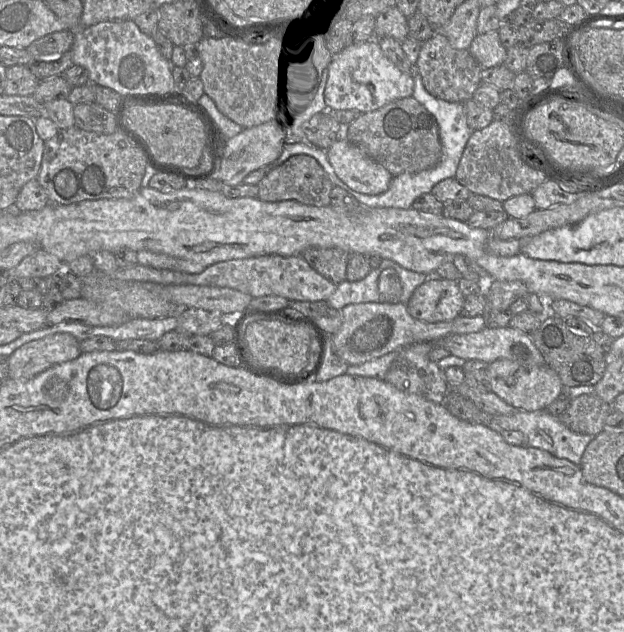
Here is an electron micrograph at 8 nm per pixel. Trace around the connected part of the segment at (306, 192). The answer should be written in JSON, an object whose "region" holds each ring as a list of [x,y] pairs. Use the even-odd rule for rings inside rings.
{"region":[[[307,154],[290,156],[281,165],[270,169],[257,186],[258,198],[262,201],[279,202],[291,200],[318,207],[330,205],[330,192],[333,188],[333,184],[323,167],[315,158]]]}

